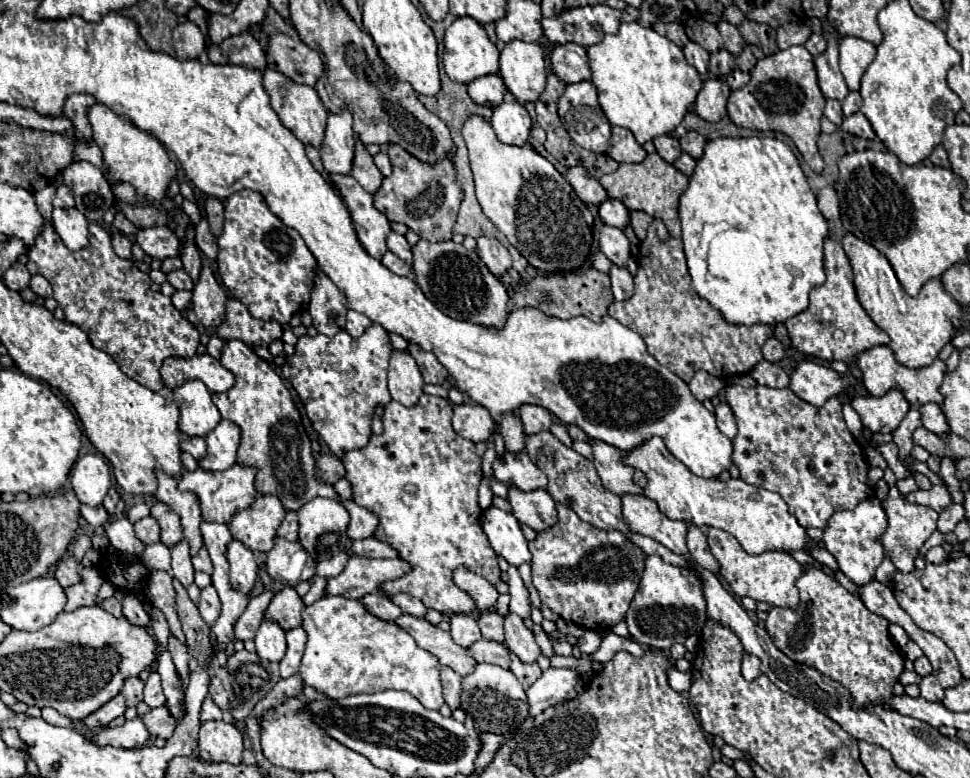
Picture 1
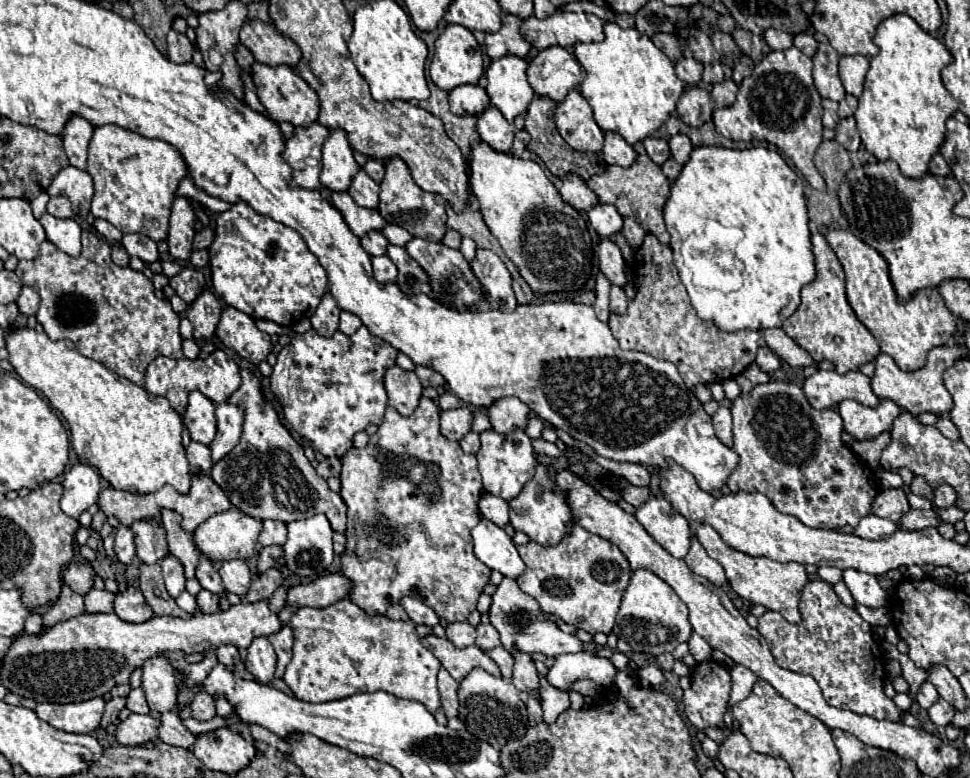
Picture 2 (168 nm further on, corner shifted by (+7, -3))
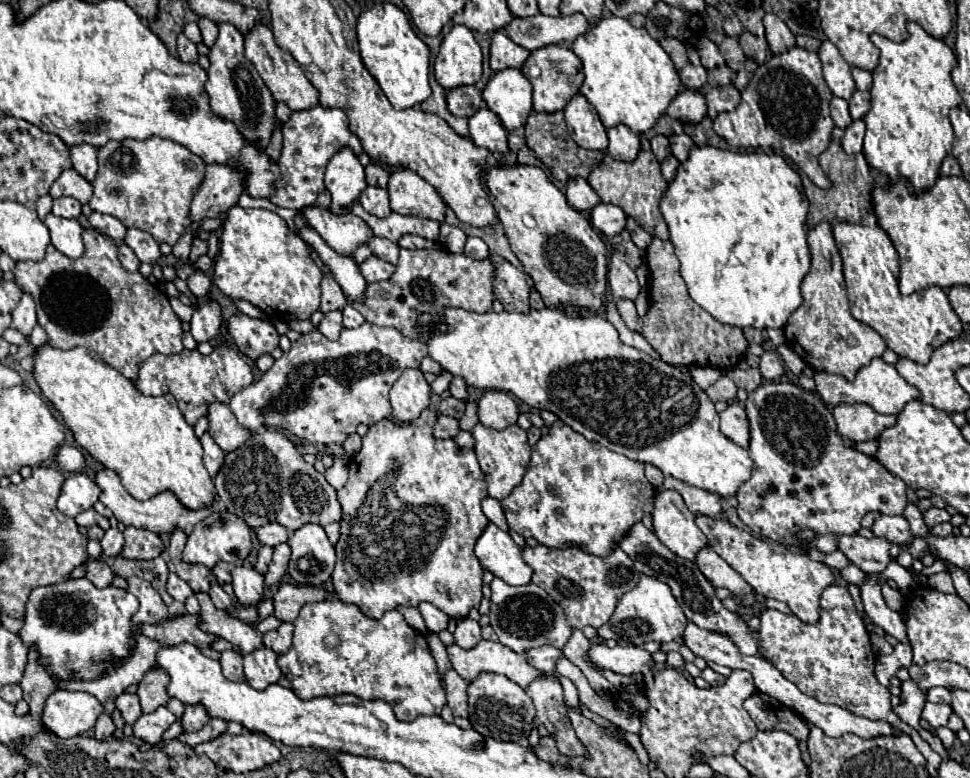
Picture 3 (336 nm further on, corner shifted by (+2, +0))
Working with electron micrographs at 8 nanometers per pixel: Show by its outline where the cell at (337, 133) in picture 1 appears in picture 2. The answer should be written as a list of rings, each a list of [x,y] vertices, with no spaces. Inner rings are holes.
[[[329,130],[329,136],[323,144],[321,160],[321,184],[329,190],[347,190],[351,178],[359,172],[359,164],[353,158],[353,148],[343,130]]]

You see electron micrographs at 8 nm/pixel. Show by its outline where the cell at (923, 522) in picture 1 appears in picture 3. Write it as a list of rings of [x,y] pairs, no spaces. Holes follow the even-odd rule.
[[[932,507],[924,513],[924,521],[928,527],[934,527],[938,523],[944,523],[944,521],[950,521],[950,515],[946,513],[946,509],[938,509],[938,507]]]

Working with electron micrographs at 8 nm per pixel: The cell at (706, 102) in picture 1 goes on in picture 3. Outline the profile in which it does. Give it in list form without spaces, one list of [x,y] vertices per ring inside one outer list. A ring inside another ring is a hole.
[[[686,89],[670,101],[666,113],[680,123],[694,123],[696,125],[706,117],[706,101],[698,91]]]

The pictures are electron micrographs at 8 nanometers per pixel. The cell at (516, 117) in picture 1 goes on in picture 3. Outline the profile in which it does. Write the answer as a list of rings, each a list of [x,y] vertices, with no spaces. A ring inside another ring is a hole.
[[[478,109],[468,119],[468,129],[470,129],[470,139],[476,147],[484,147],[494,155],[502,155],[508,151],[506,143],[508,133],[502,127],[498,115],[492,113],[490,109]]]

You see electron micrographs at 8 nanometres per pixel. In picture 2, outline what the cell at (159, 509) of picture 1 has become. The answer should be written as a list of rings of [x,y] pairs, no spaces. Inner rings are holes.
[[[137,520],[131,524],[131,530],[137,534],[135,546],[141,562],[155,564],[169,554],[165,544],[165,528],[161,528],[159,520]]]

